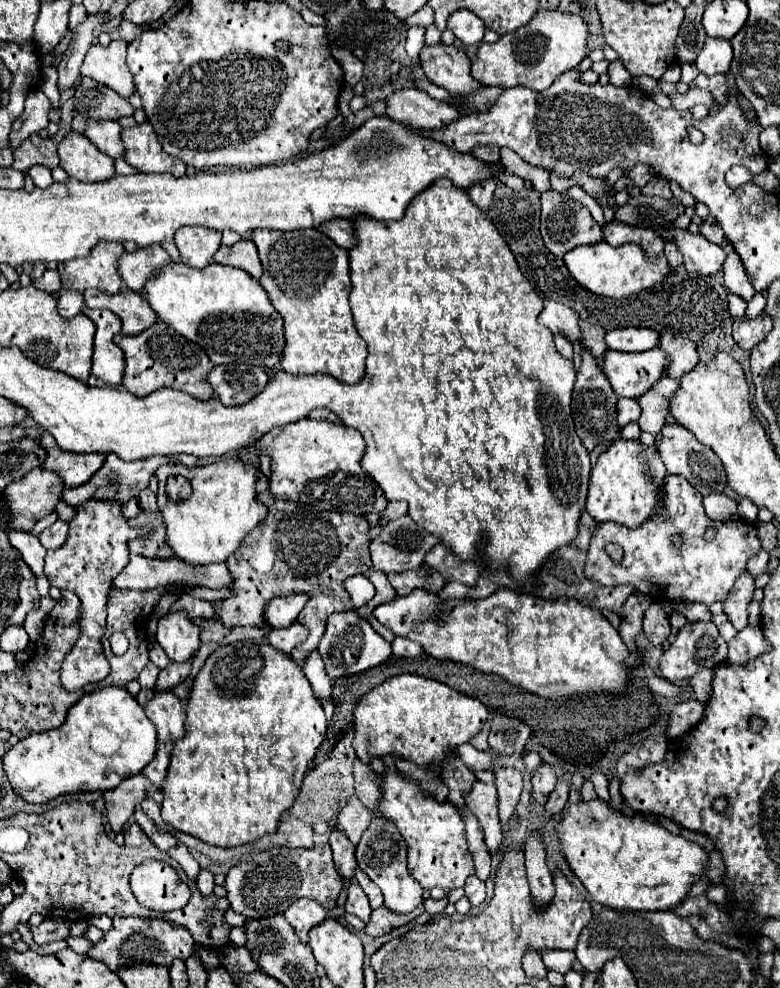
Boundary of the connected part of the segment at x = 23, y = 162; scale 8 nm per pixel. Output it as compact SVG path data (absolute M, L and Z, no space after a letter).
M73 98L61 104L60 129L53 140L41 140L37 134L29 136L17 150L13 150L15 162L13 168L17 170L29 170L35 164L43 164L47 168L59 166L59 156L57 156L57 144L64 138L65 133L71 130L73 112Z

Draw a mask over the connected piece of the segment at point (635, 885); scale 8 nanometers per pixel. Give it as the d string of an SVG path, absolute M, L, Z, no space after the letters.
M601 798L571 804L563 814L563 820L557 824L555 834L559 838L559 852L565 856L569 868L583 882L591 898L615 910L673 910L687 896L695 876L703 876L707 862L707 852L699 844L675 836L639 814L627 816L623 812L613 812Z

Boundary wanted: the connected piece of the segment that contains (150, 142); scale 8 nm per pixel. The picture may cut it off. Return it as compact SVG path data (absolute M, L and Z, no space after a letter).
M149 122L125 128L121 140L125 146L123 160L139 172L169 172L173 176L183 176L187 172L185 164L163 152Z

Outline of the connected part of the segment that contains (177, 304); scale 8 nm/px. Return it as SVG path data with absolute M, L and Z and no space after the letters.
M169 262L145 282L147 302L159 320L169 324L187 340L203 346L211 362L245 362L275 368L281 360L285 336L283 320L271 306L267 292L247 272L211 262L203 270L191 270L183 262Z

